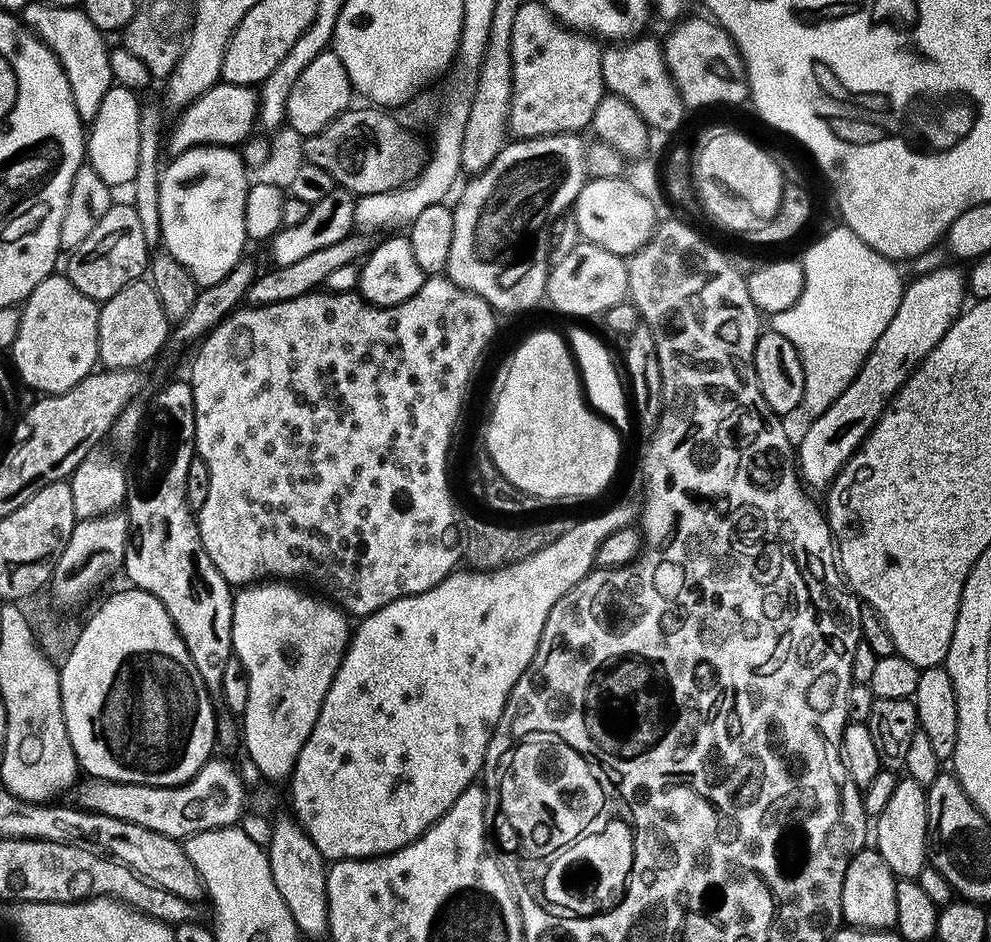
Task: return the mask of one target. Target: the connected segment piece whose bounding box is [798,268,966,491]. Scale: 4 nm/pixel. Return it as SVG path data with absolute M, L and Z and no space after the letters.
M936 268L933 272L924 272L917 280L907 281L904 292L901 294L901 301L898 305L897 313L882 331L881 337L874 342L873 348L868 352L864 364L858 370L856 377L849 382L844 392L833 402L829 409L826 409L820 416L811 421L813 423L804 432L800 444L798 440L798 471L800 479L804 481L809 489L823 491L836 479L836 475L844 468L857 448L864 443L872 427L879 420L884 409L888 406L888 401L895 396L897 390L908 381L909 376L938 346L938 342L950 330L957 316L965 307L966 301L966 276L963 271L956 268Z

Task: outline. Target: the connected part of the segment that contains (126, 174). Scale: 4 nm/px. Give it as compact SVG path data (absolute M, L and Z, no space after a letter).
M114 86L102 98L102 106L98 106L98 114L90 122L86 132L86 162L106 182L108 187L119 190L120 187L131 185L138 174L138 150L140 149L140 106L141 97L131 88Z

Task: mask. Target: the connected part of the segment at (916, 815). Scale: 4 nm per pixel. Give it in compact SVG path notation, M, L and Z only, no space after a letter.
M911 778L897 779L889 802L875 817L874 847L897 878L919 877L929 859L928 793L925 785Z

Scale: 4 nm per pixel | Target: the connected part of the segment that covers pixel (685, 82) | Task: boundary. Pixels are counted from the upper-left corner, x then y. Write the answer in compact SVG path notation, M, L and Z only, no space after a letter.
M689 15L673 23L668 37L663 37L664 61L672 80L678 86L680 97L689 109L704 108L707 104L740 104L749 99L744 60L728 31L715 20L703 15Z

